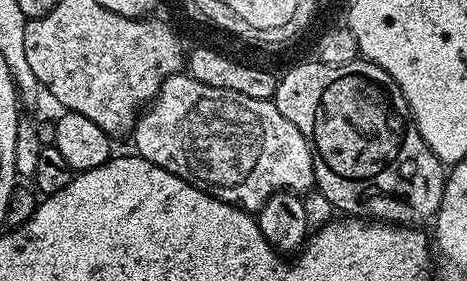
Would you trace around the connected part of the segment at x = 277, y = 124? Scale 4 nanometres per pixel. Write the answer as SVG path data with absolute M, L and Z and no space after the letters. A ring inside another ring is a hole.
M187 72L175 74L164 81L156 99L137 118L130 141L136 145L135 153L150 160L150 164L158 164L158 168L174 172L174 176L194 184L194 188L249 212L260 210L262 204L266 204L266 200L279 190L311 191L316 180L312 153L302 132L298 132L282 112L278 112L275 101L267 98L254 100L250 96L242 96L242 92L210 88L210 84L194 80Z

